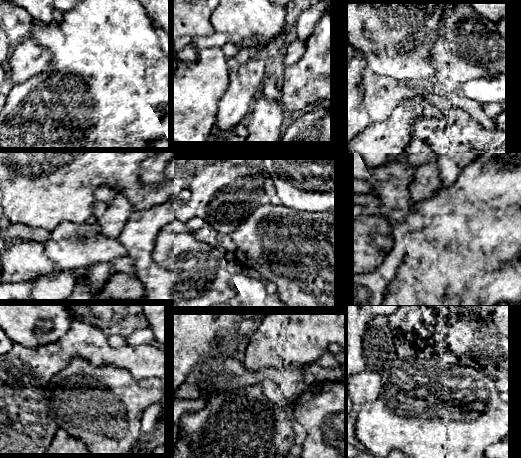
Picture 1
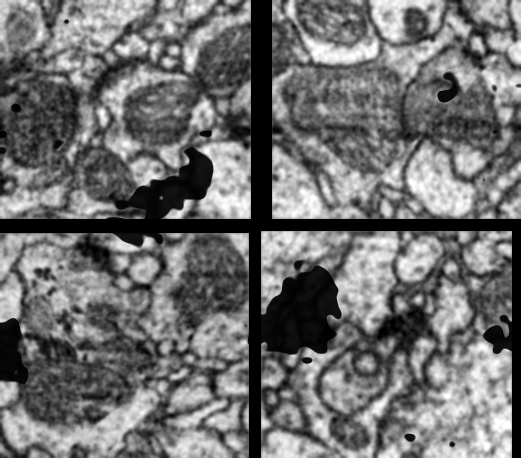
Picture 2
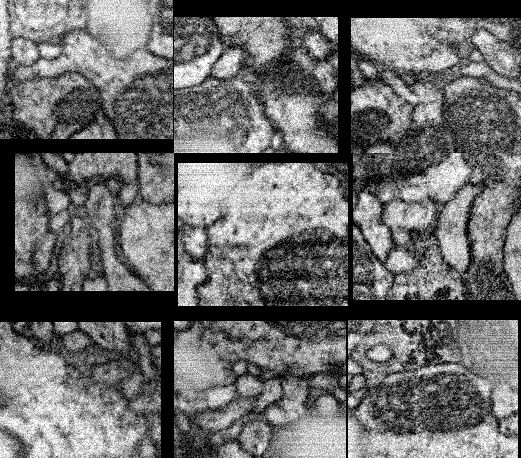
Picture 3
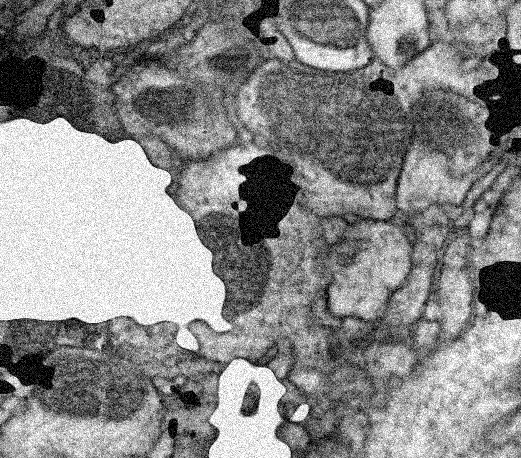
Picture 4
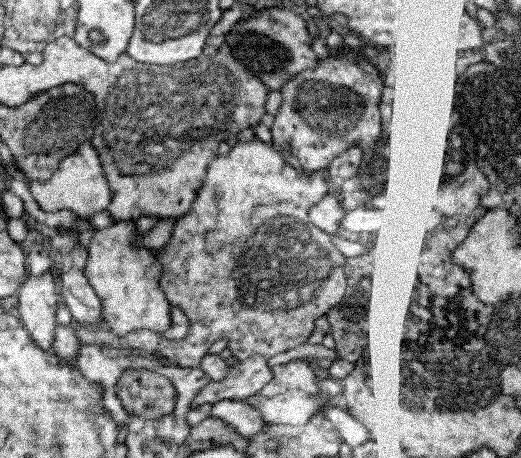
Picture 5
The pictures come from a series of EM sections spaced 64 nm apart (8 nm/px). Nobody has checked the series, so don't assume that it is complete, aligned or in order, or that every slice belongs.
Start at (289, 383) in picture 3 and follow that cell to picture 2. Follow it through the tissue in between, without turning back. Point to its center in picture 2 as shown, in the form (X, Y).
(191, 394)

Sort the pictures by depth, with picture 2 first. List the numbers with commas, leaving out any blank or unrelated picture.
2, 1, 5, 4, 3

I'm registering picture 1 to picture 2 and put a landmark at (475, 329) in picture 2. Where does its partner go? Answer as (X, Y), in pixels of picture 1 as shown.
(481, 170)

